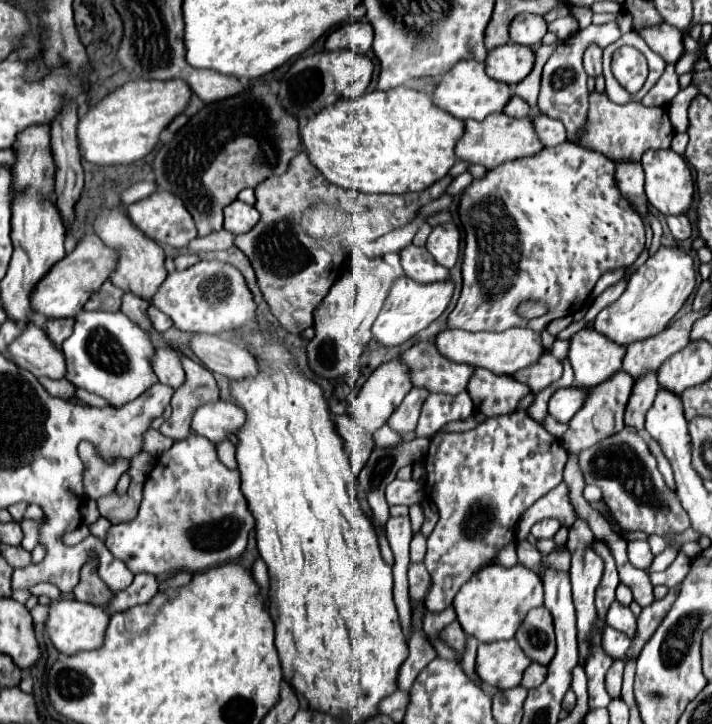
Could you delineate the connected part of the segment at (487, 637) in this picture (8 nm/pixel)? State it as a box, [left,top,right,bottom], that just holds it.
[453,563,543,643]

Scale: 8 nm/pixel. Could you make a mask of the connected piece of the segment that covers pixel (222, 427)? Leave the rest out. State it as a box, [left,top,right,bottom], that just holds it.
[191,399,243,443]

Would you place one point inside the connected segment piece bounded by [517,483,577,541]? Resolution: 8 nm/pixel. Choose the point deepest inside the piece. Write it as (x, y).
(556, 504)

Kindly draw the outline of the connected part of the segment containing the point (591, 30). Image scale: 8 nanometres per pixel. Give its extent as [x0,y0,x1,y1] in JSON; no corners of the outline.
[539,23,621,143]

